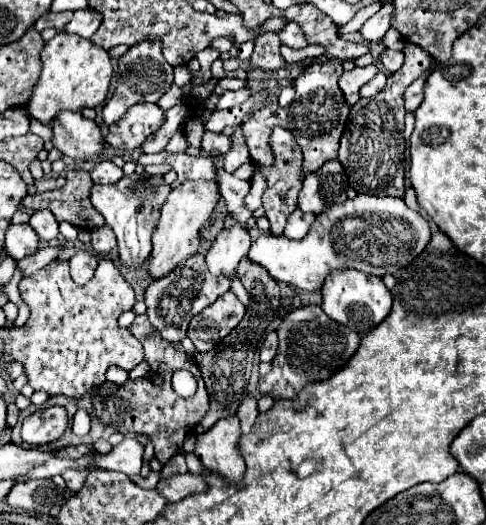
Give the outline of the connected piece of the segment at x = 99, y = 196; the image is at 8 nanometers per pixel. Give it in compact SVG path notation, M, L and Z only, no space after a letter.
M133 173L123 175L119 183L113 185L93 185L91 203L105 217L107 225L115 231L119 241L119 261L125 267L137 269L151 255L151 235L157 227L157 219L165 199L169 197L171 185L165 183L163 175L149 173Z

